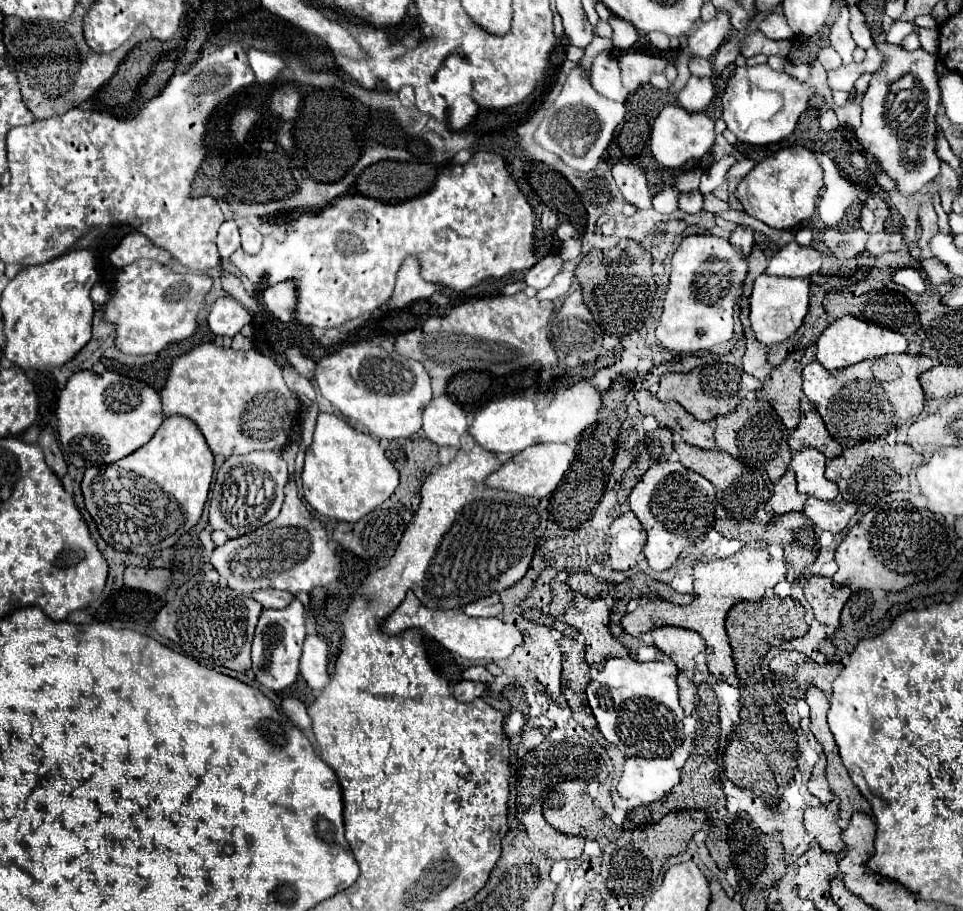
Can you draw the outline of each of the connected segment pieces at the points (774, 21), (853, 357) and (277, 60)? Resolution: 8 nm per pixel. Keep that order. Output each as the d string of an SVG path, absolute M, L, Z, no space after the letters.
M779 8L761 20L759 30L771 40L787 40L793 36L793 32L791 32L791 28L789 28L789 24L787 24L787 20Z
M851 314L837 318L817 340L817 360L827 370L837 370L843 366L851 366L855 362L863 362L867 358L881 358L887 354L903 354L907 352L907 340L899 332L863 322Z
M251 48L247 52L247 58L249 58L249 64L251 64L259 84L273 82L277 72L285 66L285 60L281 56L275 56L275 54L269 54L269 52L261 52L261 50L255 50L255 48Z

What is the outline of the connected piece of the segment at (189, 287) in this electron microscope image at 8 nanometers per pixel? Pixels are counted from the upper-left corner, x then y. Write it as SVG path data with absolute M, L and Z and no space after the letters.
M137 260L119 270L105 310L105 318L117 326L117 348L125 354L159 354L169 344L189 338L197 328L195 316L211 286L209 274L171 272L153 260Z

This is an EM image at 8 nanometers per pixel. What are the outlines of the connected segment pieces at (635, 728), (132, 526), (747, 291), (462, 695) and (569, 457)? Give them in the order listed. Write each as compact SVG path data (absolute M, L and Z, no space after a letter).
M631 658L607 660L597 678L591 680L591 684L587 686L587 700L597 718L601 734L611 744L615 744L625 756L641 756L641 758L671 756L671 752L683 738L683 710L677 700L675 678L677 666L671 660L667 662L637 662Z
M167 416L155 432L153 440L139 448L139 452L133 452L131 456L125 456L109 466L87 468L81 490L85 498L85 508L95 520L105 542L121 552L147 554L173 546L187 530L191 530L199 522L209 494L211 476L213 454L207 448L203 434L199 434L199 428L195 428L195 424L191 424L185 416Z
M755 244L755 248L751 250L751 256L747 258L749 260L749 274L745 278L745 286L743 286L743 296L741 296L741 302L749 302L749 296L751 296L751 288L753 288L753 282L759 274L765 272L767 268L767 258L763 254L763 250Z
M459 682L455 688L453 688L453 696L459 700L459 702L471 702L475 698L479 698L485 690L485 684L481 682Z
M533 444L531 448L525 448L523 452L515 454L507 462L503 462L501 468L495 470L487 478L485 486L541 500L541 498L545 498L545 496L555 492L557 484L561 482L563 474L567 472L569 464L573 462L573 454L575 454L575 446L573 444Z

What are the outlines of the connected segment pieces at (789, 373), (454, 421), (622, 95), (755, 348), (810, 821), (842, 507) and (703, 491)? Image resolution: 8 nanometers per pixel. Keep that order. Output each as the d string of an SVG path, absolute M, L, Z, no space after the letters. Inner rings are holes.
M815 344L801 348L787 356L787 360L773 368L773 372L763 382L763 388L757 392L759 400L771 402L775 412L781 416L787 428L799 424L799 398L801 398L801 370L815 356Z
M447 396L433 398L423 410L423 432L437 446L459 448L459 438L467 430L467 420L459 404Z
M603 52L597 56L597 60L593 62L593 74L591 74L591 86L605 98L613 98L619 102L625 102L627 98L627 90L621 84L619 78L619 64L617 60L609 54Z
M749 306L741 308L739 318L743 322L743 330L745 330L745 336L747 336L747 352L743 356L743 368L745 368L747 374L753 374L757 368L767 364L767 350L769 348L765 344L759 344L759 340L755 340L755 334L751 332L751 326L749 326Z
M837 802L821 804L817 808L805 810L805 830L815 836L819 846L823 846L823 852L839 852L843 850L841 842L841 828L837 824L839 820L839 806Z
M809 498L803 512L817 528L839 534L847 528L849 520L857 512L857 506L851 502L827 502Z
M677 460L653 464L637 486L629 494L629 504L633 514L639 518L647 532L645 558L653 570L667 570L677 558L679 552L685 552L691 546L699 546L701 532L715 530L713 522L717 516L717 490L701 474L685 468ZM677 542L687 542L679 544Z

